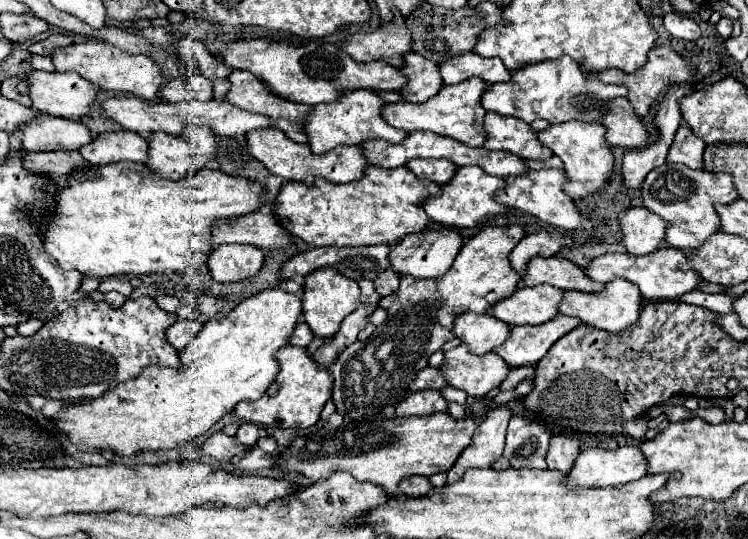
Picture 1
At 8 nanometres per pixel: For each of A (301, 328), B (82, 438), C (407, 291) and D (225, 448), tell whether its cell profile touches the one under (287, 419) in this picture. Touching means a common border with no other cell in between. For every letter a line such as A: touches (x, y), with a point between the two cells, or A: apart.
A: touches (297, 345)
B: touches (270, 383)
C: touches (332, 380)
D: apart

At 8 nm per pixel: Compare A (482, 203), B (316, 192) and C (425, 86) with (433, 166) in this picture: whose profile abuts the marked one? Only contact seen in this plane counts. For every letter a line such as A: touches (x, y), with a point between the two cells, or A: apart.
A: touches (451, 177)
B: touches (421, 177)
C: apart

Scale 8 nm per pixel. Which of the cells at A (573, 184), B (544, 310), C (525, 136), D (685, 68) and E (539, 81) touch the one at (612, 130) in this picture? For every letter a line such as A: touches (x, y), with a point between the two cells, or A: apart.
A: touches (604, 135)
B: apart
C: apart
D: touches (632, 107)
E: touches (608, 103)

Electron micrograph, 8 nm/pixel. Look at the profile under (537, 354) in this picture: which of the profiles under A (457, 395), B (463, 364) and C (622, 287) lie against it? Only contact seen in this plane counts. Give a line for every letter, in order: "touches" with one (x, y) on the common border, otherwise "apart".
A: apart
B: touches (502, 359)
C: touches (570, 315)

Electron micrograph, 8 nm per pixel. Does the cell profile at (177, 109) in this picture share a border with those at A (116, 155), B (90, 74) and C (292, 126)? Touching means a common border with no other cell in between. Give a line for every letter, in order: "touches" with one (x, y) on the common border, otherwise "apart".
A: touches (134, 132)
B: touches (140, 97)
C: touches (250, 111)

